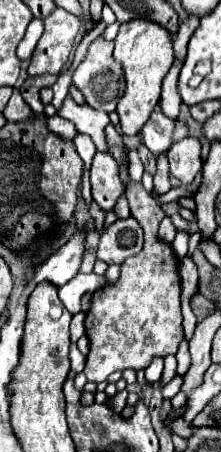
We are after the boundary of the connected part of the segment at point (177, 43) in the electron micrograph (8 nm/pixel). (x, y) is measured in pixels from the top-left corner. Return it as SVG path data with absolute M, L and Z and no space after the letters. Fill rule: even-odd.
M188 17L188 19L180 25L180 29L178 29L176 37L174 37L174 53L176 53L176 59L178 59L180 63L186 61L186 47L188 47L188 41L190 41L192 33L194 33L196 27L198 27L198 23L200 23L198 17Z

